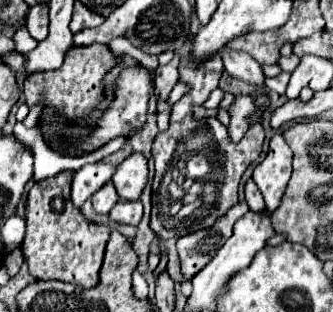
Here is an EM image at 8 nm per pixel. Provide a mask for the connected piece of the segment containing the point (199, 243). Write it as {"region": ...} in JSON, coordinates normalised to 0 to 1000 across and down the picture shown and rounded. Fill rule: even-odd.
{"region":[[[727,644],[727,651],[703,657],[685,676],[685,689],[667,689],[643,728],[625,728],[625,734],[589,740],[589,747],[565,747],[535,766],[535,824],[547,843],[553,894],[577,894],[577,881],[589,881],[607,856],[619,856],[631,843],[631,830],[643,824],[655,792],[667,792],[667,779],[679,779],[679,766],[691,766],[703,715],[739,676],[745,676],[745,657]]]}

